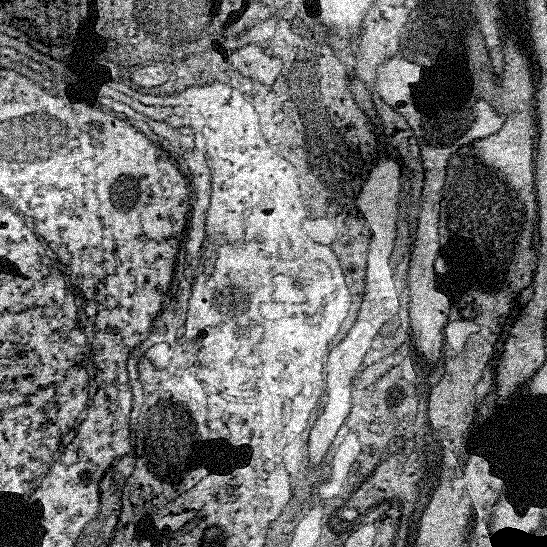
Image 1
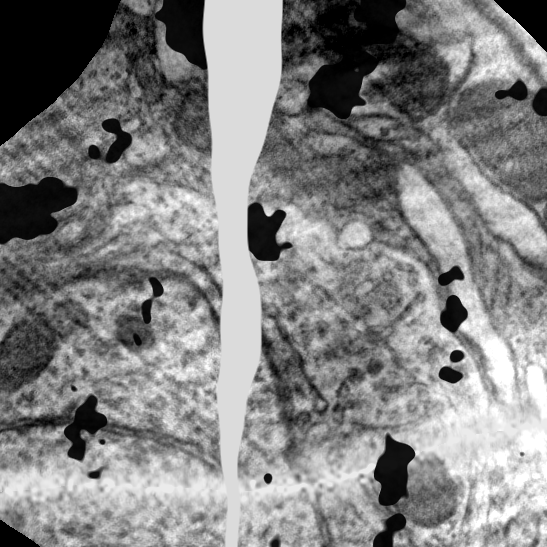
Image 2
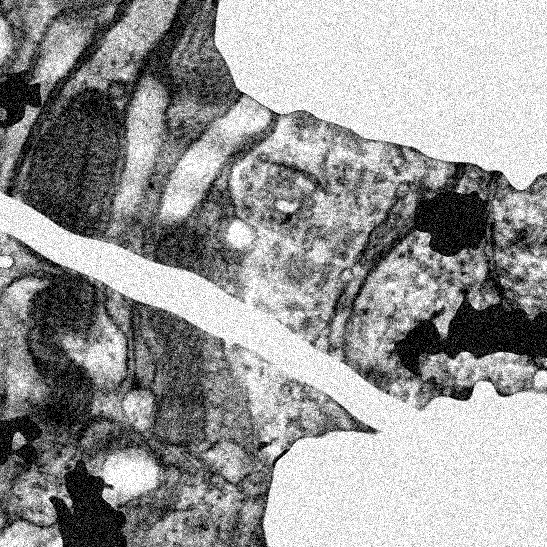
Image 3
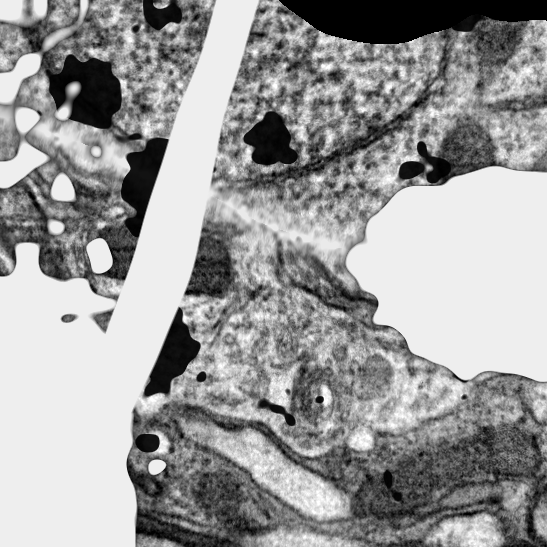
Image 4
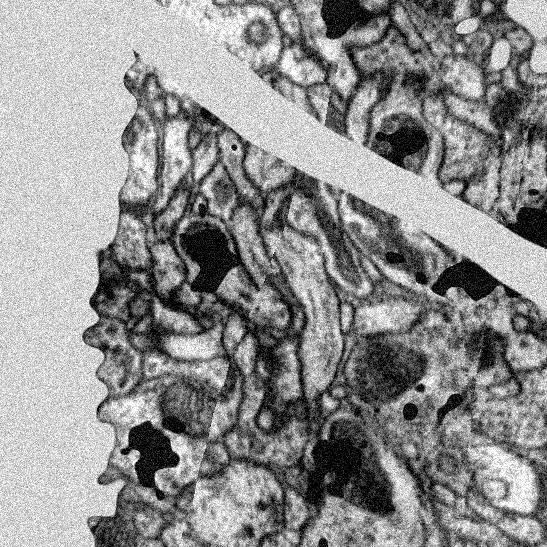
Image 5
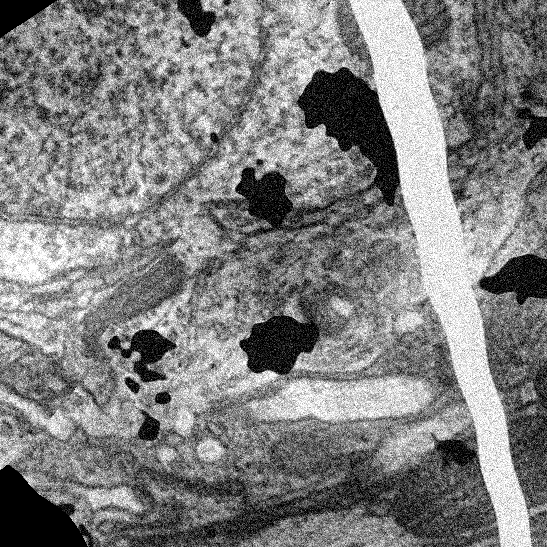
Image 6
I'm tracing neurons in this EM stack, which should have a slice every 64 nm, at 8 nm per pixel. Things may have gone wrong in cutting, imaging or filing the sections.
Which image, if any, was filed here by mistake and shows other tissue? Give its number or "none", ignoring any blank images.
5

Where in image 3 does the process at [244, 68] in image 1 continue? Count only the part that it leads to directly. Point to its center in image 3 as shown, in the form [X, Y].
[229, 460]

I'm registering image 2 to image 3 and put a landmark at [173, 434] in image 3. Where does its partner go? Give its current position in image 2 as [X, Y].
[190, 108]

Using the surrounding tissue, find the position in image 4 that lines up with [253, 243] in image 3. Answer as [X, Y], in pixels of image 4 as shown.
[364, 422]

